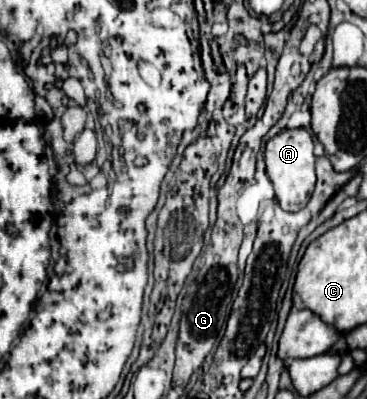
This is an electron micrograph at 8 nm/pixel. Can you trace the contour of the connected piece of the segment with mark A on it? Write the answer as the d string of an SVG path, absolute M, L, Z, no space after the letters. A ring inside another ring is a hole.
M284 129L276 137L272 137L266 143L264 159L266 159L266 173L274 185L276 199L284 211L298 211L306 205L310 199L314 185L316 185L316 175L314 175L314 141L312 135L306 129Z

